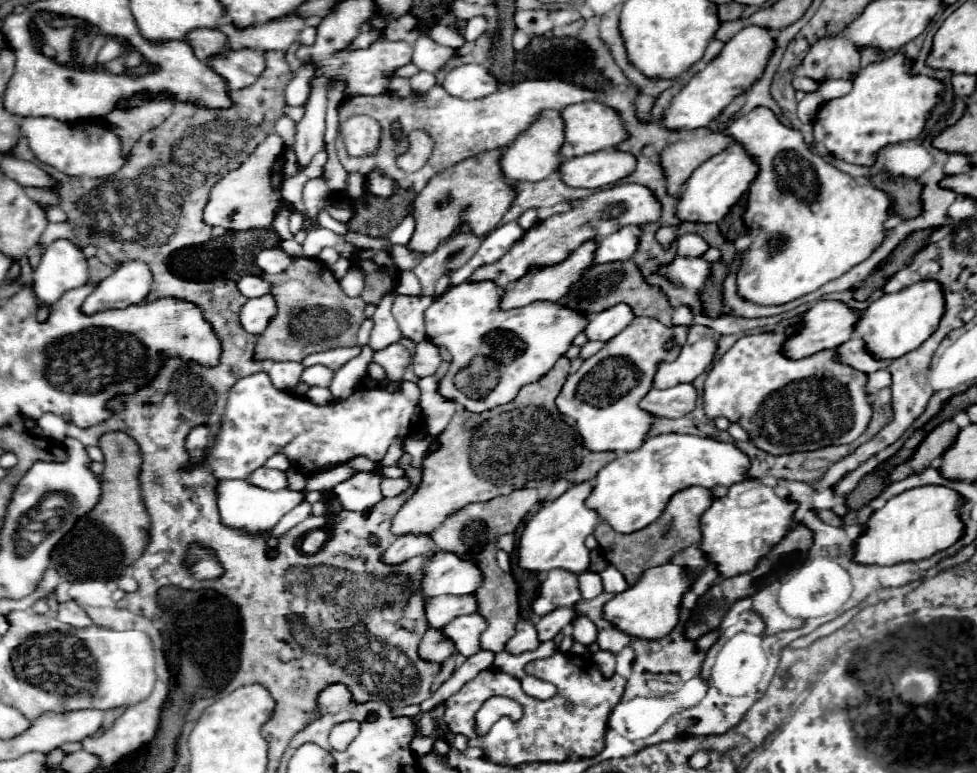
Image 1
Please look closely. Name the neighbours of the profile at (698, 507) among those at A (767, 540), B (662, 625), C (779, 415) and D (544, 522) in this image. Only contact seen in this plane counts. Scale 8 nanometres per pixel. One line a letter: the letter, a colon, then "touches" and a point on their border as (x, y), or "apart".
A: touches (700, 520)
B: touches (650, 567)
C: apart
D: touches (595, 527)

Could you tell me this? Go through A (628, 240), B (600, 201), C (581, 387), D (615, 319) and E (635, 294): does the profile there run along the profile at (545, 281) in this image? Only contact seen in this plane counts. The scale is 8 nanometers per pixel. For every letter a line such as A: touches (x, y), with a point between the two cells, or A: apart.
A: touches (595, 251)
B: touches (553, 264)
C: apart
D: apart
E: touches (578, 280)

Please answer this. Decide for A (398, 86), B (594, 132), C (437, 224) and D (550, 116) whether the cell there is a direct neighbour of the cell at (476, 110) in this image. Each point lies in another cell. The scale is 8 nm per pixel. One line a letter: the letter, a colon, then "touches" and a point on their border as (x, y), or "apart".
A: touches (400, 97)
B: touches (579, 102)
C: touches (458, 163)
D: touches (531, 125)

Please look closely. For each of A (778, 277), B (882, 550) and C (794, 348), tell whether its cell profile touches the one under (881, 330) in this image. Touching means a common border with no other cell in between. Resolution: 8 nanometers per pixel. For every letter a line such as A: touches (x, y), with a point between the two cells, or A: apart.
A: apart
B: apart
C: touches (858, 321)

